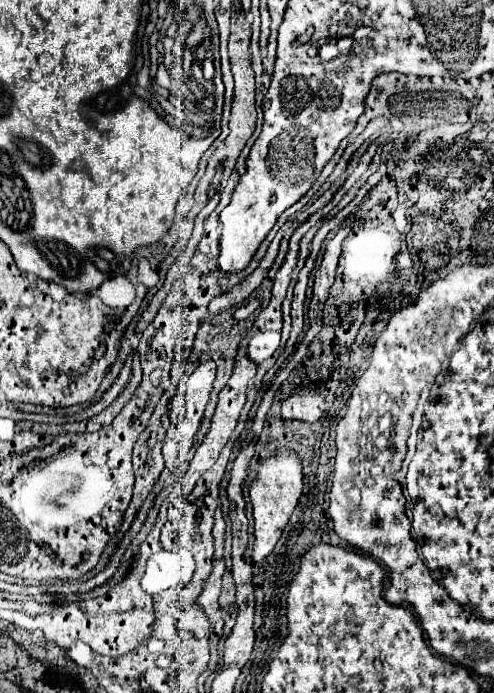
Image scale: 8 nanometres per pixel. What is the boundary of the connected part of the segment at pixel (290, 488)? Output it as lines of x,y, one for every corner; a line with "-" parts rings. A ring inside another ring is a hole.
281,451
275,457
269,457
261,463
257,470
257,477
251,482
251,505
253,505
253,519
255,519
255,547
253,547
253,559
265,559
277,545
279,537
283,535
283,529
289,523
289,517
293,515
295,507
299,504
303,494
303,471
299,457

